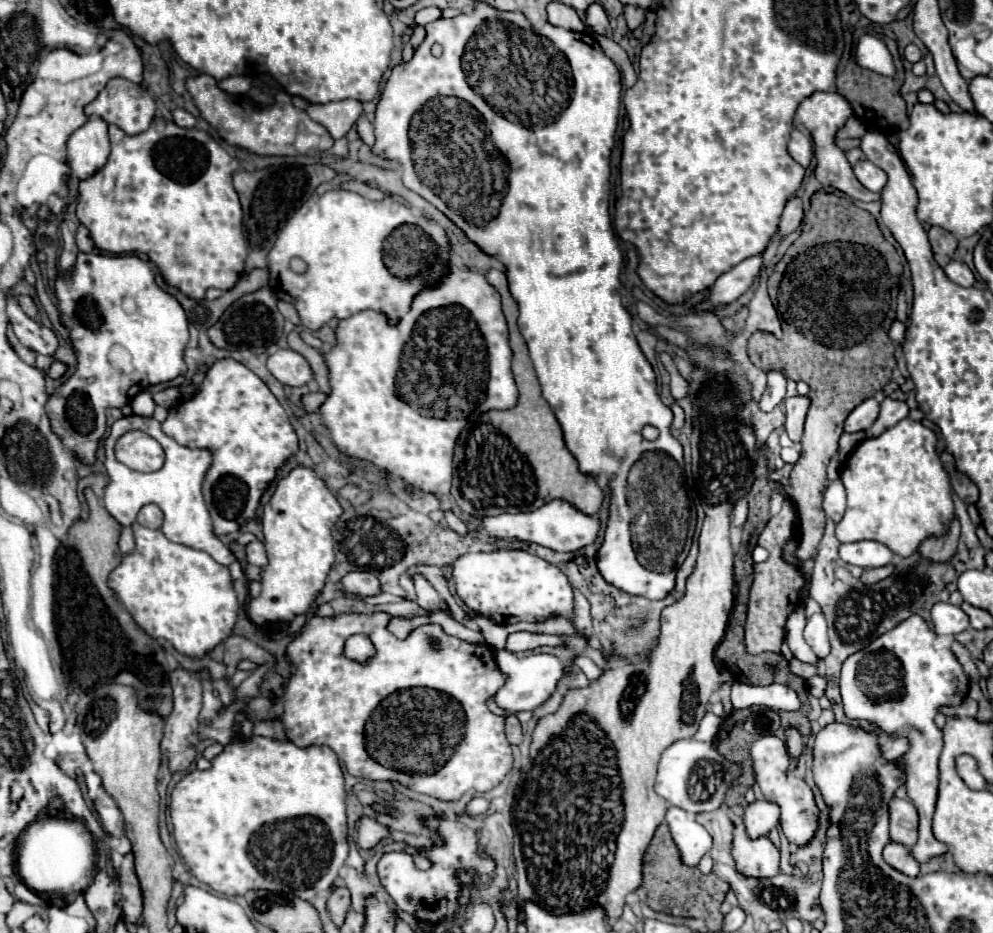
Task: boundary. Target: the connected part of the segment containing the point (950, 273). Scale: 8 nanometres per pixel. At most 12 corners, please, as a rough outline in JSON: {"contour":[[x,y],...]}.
{"contour":[[952,260],[946,276],[960,286],[974,286],[972,270],[964,262]]}

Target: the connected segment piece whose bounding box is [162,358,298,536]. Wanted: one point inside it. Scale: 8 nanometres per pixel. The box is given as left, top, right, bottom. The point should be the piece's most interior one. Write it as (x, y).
(234, 415)

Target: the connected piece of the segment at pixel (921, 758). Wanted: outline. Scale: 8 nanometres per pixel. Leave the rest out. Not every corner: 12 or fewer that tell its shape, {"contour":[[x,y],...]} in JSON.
{"contour":[[918,614],[842,664],[848,718],[908,736],[906,790],[932,834],[942,730],[936,708],[970,680]]}

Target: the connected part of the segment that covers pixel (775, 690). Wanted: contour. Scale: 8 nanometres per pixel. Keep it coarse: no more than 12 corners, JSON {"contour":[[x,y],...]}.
{"contour":[[732,684],[736,710],[766,706],[798,710],[796,692],[782,684]]}

